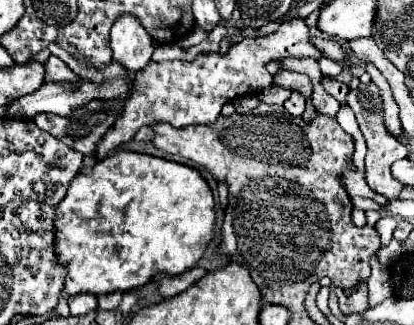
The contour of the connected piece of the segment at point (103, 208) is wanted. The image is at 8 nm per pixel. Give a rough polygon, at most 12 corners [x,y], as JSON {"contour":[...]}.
{"contour":[[117,151],[55,209],[63,291],[191,269],[213,237],[205,179]]}

